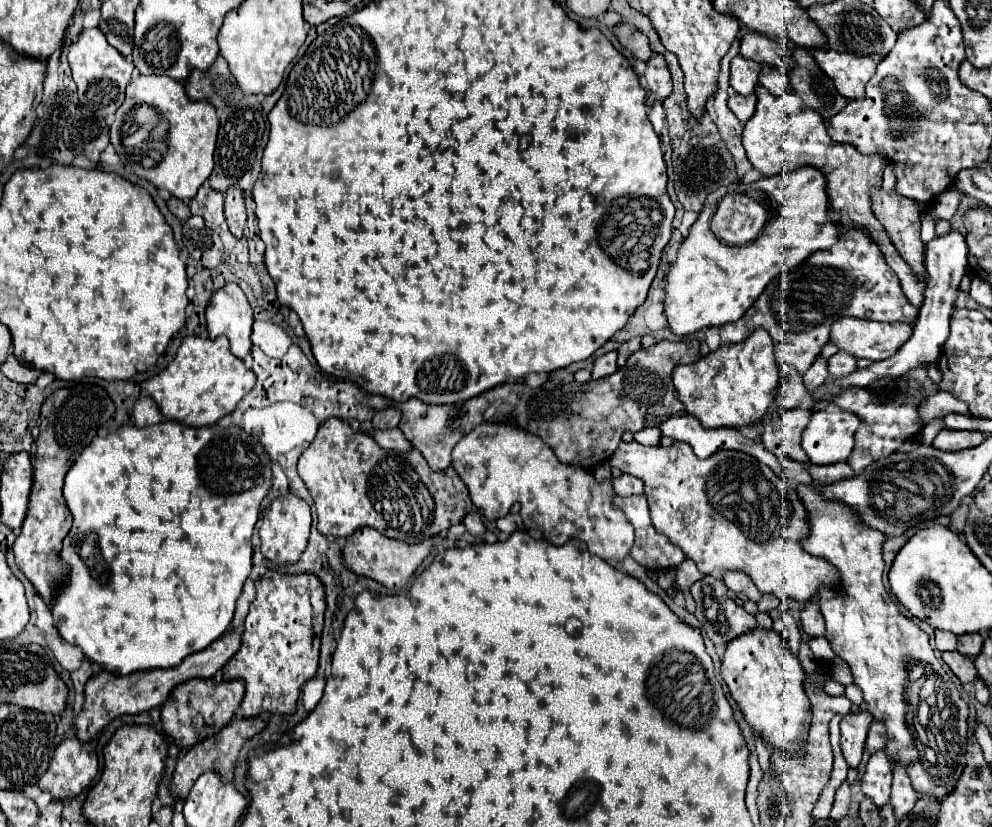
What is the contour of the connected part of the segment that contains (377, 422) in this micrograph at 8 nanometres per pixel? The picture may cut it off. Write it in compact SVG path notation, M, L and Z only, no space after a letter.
M388 407L388 409L374 413L372 427L374 429L394 429L394 427L398 427L398 421L400 421L400 411Z

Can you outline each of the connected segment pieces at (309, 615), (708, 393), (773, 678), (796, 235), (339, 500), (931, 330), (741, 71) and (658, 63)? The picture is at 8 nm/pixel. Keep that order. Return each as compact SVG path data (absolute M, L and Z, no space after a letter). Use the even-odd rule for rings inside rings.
M268 569L254 581L256 595L244 623L242 645L224 665L224 679L244 679L244 717L260 713L294 713L300 691L318 671L318 651L322 633L322 605L326 603L324 583L314 573L284 575Z
M756 329L740 343L722 345L696 363L678 365L672 373L672 381L678 399L702 427L740 429L758 425L780 395L782 377L776 361L776 343L764 329Z
M756 627L732 639L726 647L720 669L734 701L752 729L770 745L796 753L810 727L810 701L804 691L804 669L798 657L786 647L780 633Z
M800 167L776 177L762 177L754 185L756 191L768 195L770 219L762 233L746 245L726 245L710 231L710 219L716 211L716 203L726 193L742 193L746 185L734 183L732 187L718 187L712 191L700 211L698 221L690 227L690 235L684 239L676 261L668 271L666 285L666 319L676 335L692 335L704 327L720 327L724 323L740 319L748 307L760 297L766 285L784 271L800 267L814 251L828 249L838 243L838 227L828 219L830 201L826 193L826 177L816 167Z
M328 419L320 425L314 441L308 449L304 449L298 459L298 473L314 497L318 513L318 531L322 535L350 537L360 527L374 527L376 531L392 539L420 543L438 535L440 531L446 531L450 525L460 523L466 511L472 511L468 487L454 467L448 467L444 471L432 471L420 451L412 449L408 453L400 453L392 449L382 449L368 433L364 435L362 431L354 431L342 419ZM374 499L382 503L382 511L376 511Z
M952 229L946 235L934 237L928 245L926 245L926 271L928 271L928 295L924 299L924 305L920 307L920 315L916 319L914 325L914 333L912 337L890 357L884 361L874 363L868 369L858 369L852 375L844 377L844 379L832 379L824 383L822 391L814 391L814 399L816 401L830 401L834 393L838 393L844 387L868 387L870 383L874 383L878 377L902 377L908 375L912 369L916 367L928 367L932 363L938 361L944 343L950 335L950 315L954 309L954 301L956 301L956 291L960 285L962 275L966 273L968 267L968 248L965 242L965 236L958 231Z
M736 55L730 63L730 85L734 87L736 93L750 95L758 85L758 71L760 71L760 63Z
M652 55L646 63L646 87L648 87L648 105L656 99L666 99L672 93L672 79L662 55Z

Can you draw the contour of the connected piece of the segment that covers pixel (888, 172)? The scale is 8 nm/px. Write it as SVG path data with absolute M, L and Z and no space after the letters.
M890 162L886 165L886 168L883 172L883 182L882 182L882 188L886 189L886 191L891 191L892 189L895 189L896 185L896 177L894 174L894 168L895 164Z

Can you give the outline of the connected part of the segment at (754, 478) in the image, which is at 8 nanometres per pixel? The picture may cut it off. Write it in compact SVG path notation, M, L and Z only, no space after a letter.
M622 441L608 463L618 467L622 473L644 481L656 531L678 545L704 575L712 571L740 569L752 577L762 593L774 593L782 599L786 597L796 601L810 601L818 593L818 585L838 583L840 575L832 563L824 561L822 557L814 557L800 547L800 539L804 537L804 509L800 507L796 489L790 487L788 495L788 483L752 455L740 451L718 451L708 459L698 459L692 453L692 447L680 441L672 443L670 447L646 447L638 441Z

